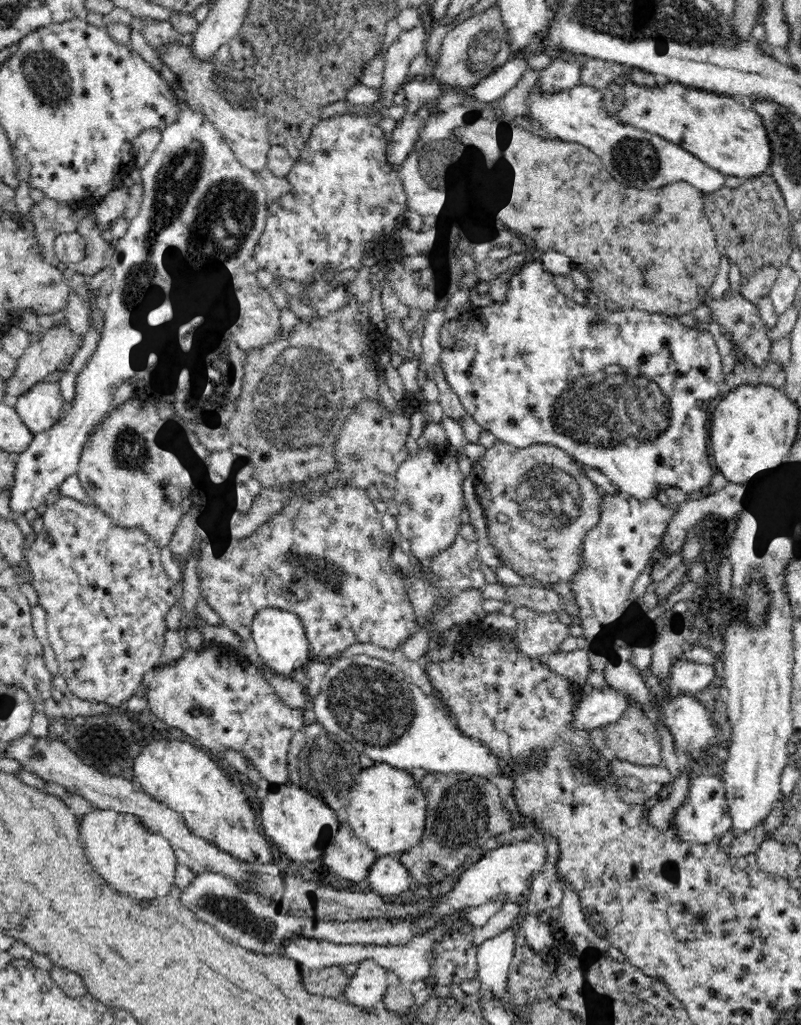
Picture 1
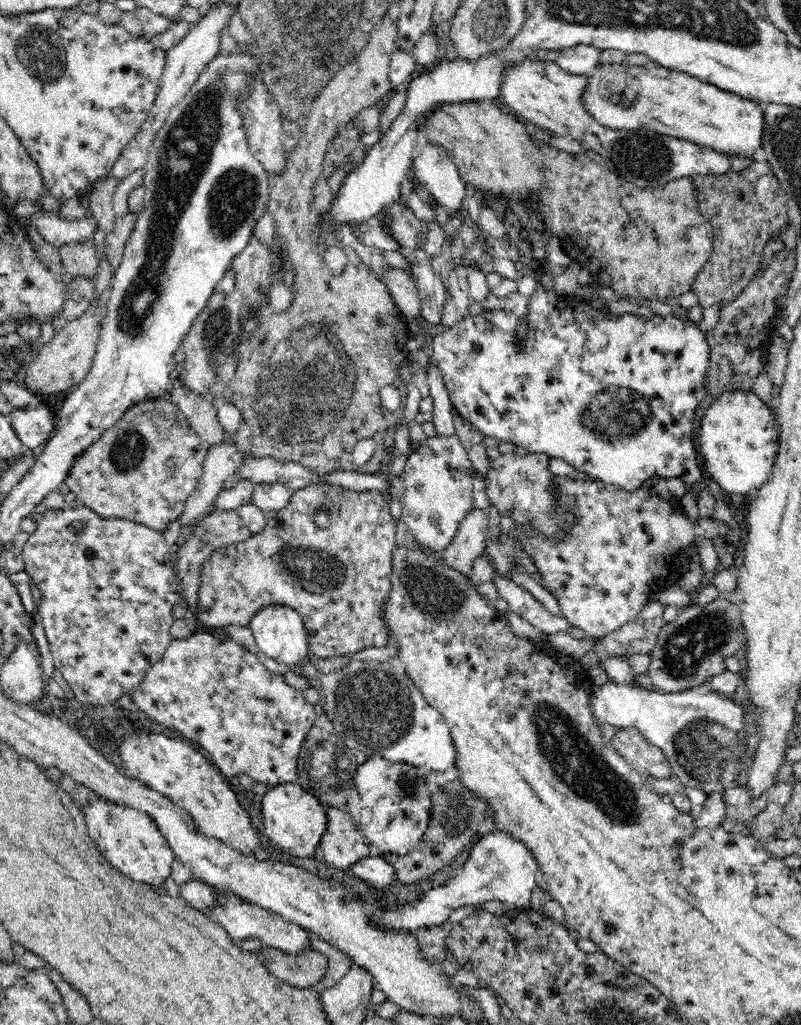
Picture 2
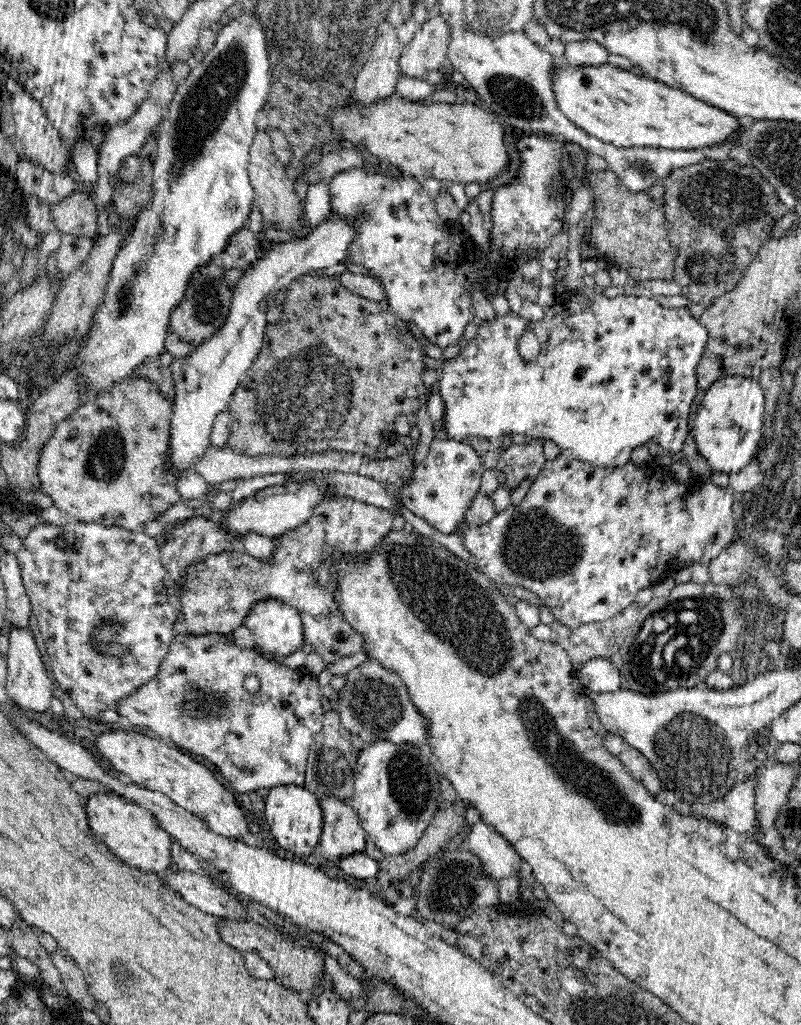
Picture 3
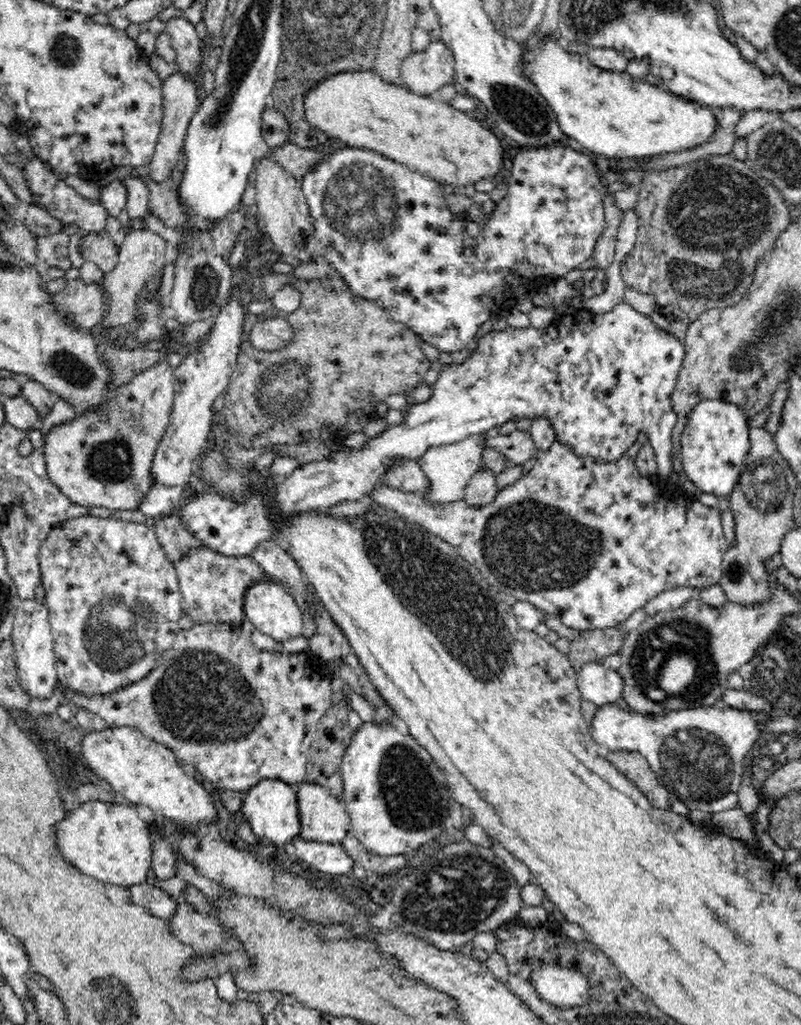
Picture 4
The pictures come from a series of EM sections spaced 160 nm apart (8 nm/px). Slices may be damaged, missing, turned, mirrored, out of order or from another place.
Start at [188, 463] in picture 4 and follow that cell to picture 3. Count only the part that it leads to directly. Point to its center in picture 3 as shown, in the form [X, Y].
[227, 357]

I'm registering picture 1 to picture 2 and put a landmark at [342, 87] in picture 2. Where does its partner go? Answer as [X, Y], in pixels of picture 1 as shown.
[338, 107]

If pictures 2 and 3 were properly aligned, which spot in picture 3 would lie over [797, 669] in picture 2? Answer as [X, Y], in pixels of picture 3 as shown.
[769, 664]

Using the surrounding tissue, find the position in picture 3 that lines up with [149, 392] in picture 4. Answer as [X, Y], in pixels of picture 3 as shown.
[143, 399]

